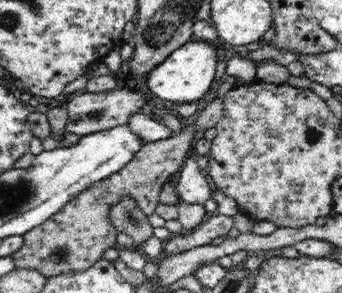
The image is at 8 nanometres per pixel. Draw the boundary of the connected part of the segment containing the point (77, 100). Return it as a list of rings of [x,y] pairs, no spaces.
[[[112,89],[101,93],[79,92],[71,95],[66,103],[68,119],[64,125],[65,133],[72,132],[79,136],[112,129],[117,125],[126,125],[134,113],[140,113],[140,109],[146,104],[142,93],[126,89]]]

